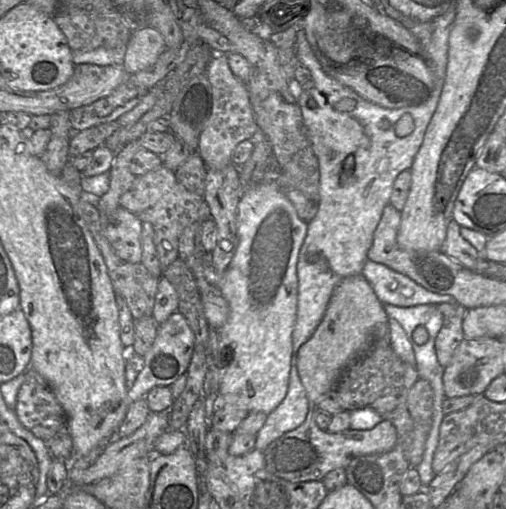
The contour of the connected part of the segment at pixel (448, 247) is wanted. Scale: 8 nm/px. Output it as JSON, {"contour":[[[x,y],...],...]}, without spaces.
{"contour":[[[451,219],[441,249],[446,255],[471,271],[476,271],[478,262],[487,260],[460,234],[459,224]]]}

